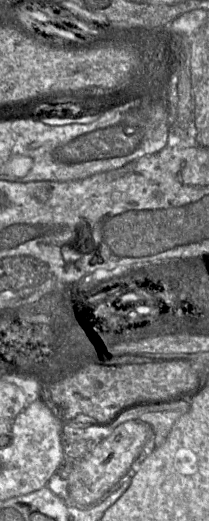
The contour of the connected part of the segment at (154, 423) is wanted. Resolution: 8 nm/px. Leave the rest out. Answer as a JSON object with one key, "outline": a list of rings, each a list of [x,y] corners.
{"outline":[[[176,402],[154,406],[153,411],[142,413],[136,419],[149,424],[154,432],[154,446],[160,445],[168,436],[175,422],[190,408],[190,402]]]}

